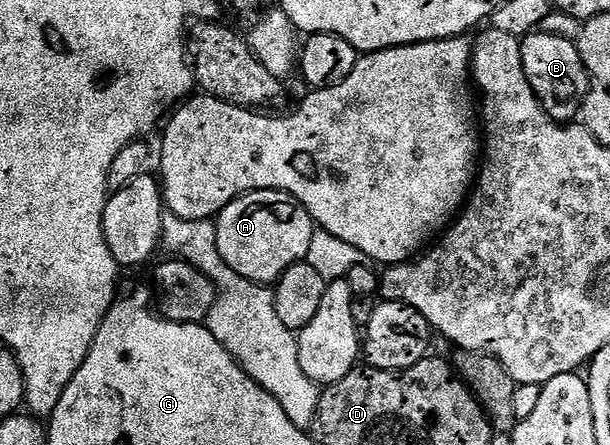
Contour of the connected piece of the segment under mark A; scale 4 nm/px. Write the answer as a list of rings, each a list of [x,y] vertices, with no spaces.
[[[256,189],[246,193],[215,218],[218,251],[238,275],[251,281],[276,283],[284,270],[303,262],[310,250],[314,222],[304,205],[278,189]]]

